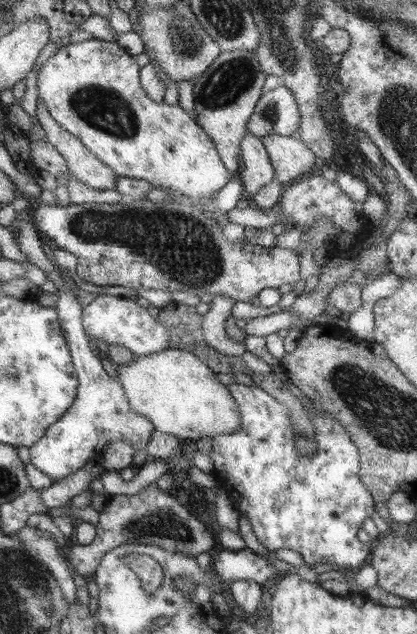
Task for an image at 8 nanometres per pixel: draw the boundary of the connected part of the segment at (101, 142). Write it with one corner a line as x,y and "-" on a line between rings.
97,38
78,43
67,44
49,57
37,71
37,87
51,117
69,133
77,136
105,165
108,165
118,176
143,179
153,187
181,192
190,199
190,205
199,207
203,213
218,221
220,226
228,223
255,229
272,228
281,223
277,207
261,208
251,203
244,209
219,211
209,203
211,196
219,192
225,184
233,181
236,173
227,169
221,161
216,145
209,134
179,104
169,105
166,102
153,101
140,83
141,67
133,60
125,48
115,42

